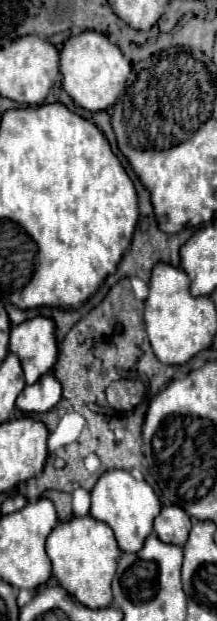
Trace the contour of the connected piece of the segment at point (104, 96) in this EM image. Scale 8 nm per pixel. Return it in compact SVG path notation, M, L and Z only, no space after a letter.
M86 30L76 36L70 36L64 42L60 52L60 72L62 72L62 88L66 94L82 108L90 112L110 108L118 94L122 94L126 86L126 78L130 74L130 62L124 58L120 48L108 40L106 34Z

